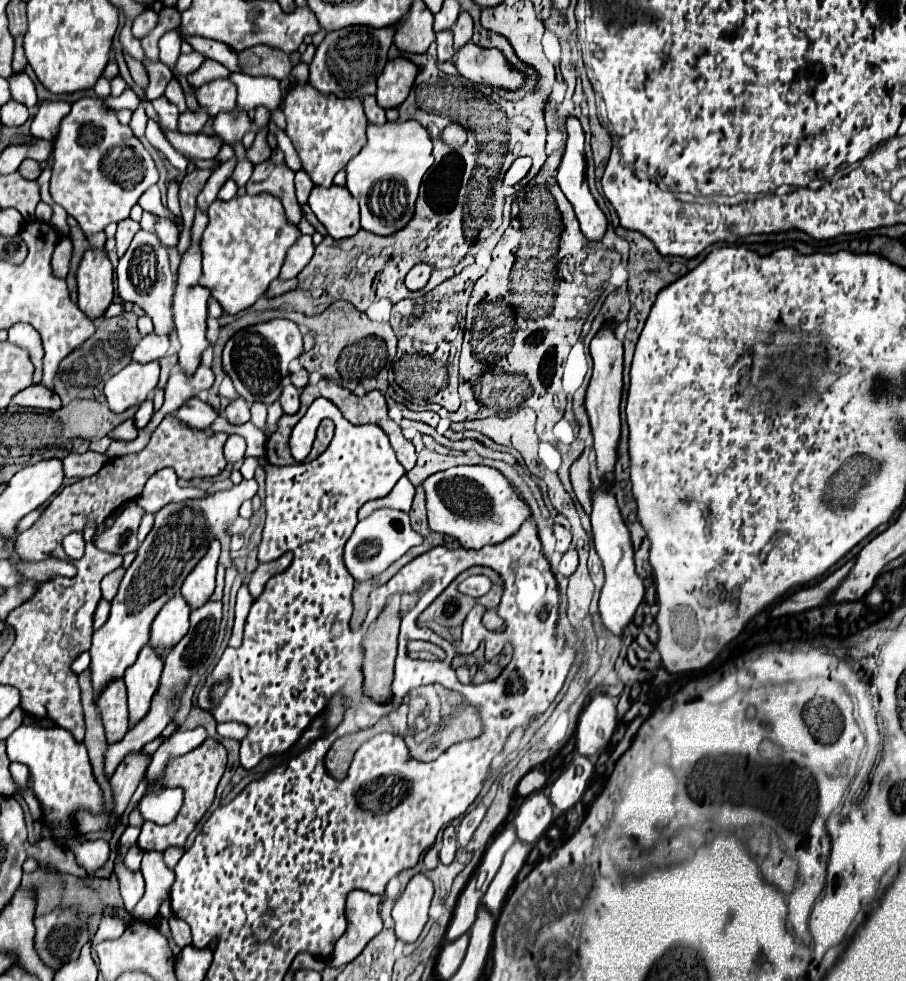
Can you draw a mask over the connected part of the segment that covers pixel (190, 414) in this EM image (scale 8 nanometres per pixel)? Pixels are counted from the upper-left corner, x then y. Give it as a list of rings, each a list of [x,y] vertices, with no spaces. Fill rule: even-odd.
[[[191,398],[191,400],[187,400],[187,404],[183,404],[183,408],[179,408],[177,416],[181,422],[189,424],[191,428],[207,430],[207,428],[211,428],[211,424],[219,416],[219,412],[211,404],[203,402],[199,398]]]

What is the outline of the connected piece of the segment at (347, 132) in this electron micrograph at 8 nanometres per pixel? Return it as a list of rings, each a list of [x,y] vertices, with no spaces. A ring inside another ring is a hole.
[[[309,82],[293,84],[285,96],[285,116],[287,116],[287,136],[291,138],[303,170],[319,186],[331,186],[339,170],[363,148],[367,116],[363,112],[363,102],[359,98],[337,98],[321,94]]]

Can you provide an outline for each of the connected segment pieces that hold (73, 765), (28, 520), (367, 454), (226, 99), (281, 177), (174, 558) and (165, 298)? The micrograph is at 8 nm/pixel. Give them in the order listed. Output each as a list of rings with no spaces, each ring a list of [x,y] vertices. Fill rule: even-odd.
[[[37,722],[21,726],[7,738],[7,755],[11,762],[21,762],[29,766],[33,780],[33,794],[41,802],[43,820],[53,834],[53,840],[63,844],[75,854],[75,860],[87,872],[95,872],[103,868],[109,860],[111,848],[107,840],[81,840],[81,832],[77,828],[77,812],[87,810],[91,814],[103,814],[103,790],[93,776],[93,768],[87,756],[87,748],[83,742],[75,740],[75,736],[61,726],[41,726]]]
[[[43,508],[34,510],[21,519],[16,529],[16,536],[30,528],[39,519],[42,510]]]
[[[317,398],[317,400],[307,408],[303,418],[293,426],[291,436],[289,436],[289,448],[291,448],[293,458],[295,458],[297,462],[301,462],[301,464],[289,466],[274,466],[269,464],[267,468],[265,468],[266,519],[265,528],[263,528],[263,540],[261,540],[261,544],[259,544],[259,562],[275,560],[275,558],[279,558],[279,556],[281,556],[283,552],[287,552],[287,550],[291,550],[291,552],[295,554],[295,556],[293,556],[293,562],[291,562],[291,566],[289,566],[285,572],[281,572],[279,576],[273,576],[273,578],[267,582],[263,594],[253,602],[251,612],[249,612],[249,616],[247,616],[247,622],[245,622],[245,638],[243,638],[241,648],[227,648],[227,650],[223,652],[223,656],[221,656],[219,664],[215,666],[213,674],[207,678],[205,688],[199,692],[199,706],[205,708],[205,710],[209,710],[209,698],[207,698],[209,684],[215,682],[215,680],[223,680],[223,674],[229,674],[231,686],[229,686],[227,694],[221,698],[219,706],[213,710],[213,718],[215,718],[217,722],[231,722],[231,720],[235,720],[235,722],[241,722],[241,724],[247,724],[247,726],[249,726],[249,734],[245,736],[243,742],[240,742],[239,751],[240,765],[247,770],[255,767],[255,764],[259,764],[259,760],[265,758],[265,756],[289,752],[289,750],[293,748],[293,744],[299,740],[299,736],[303,734],[303,730],[311,724],[311,720],[313,720],[319,712],[323,712],[323,708],[327,706],[327,702],[331,700],[331,696],[335,696],[337,692],[343,690],[343,680],[345,680],[349,674],[355,676],[355,670],[351,670],[351,648],[359,648],[359,636],[363,636],[363,632],[365,632],[367,626],[363,626],[362,624],[359,627],[361,630],[357,630],[357,632],[349,628],[349,620],[351,620],[351,612],[353,612],[353,606],[351,606],[351,590],[353,590],[353,582],[355,582],[355,580],[353,580],[353,576],[347,572],[347,568],[345,568],[345,564],[343,564],[343,548],[345,548],[345,542],[349,540],[349,536],[351,536],[353,530],[355,530],[355,524],[357,524],[357,510],[359,510],[367,500],[387,496],[387,494],[391,492],[391,488],[395,486],[395,482],[405,474],[405,468],[399,464],[399,460],[397,460],[397,456],[395,456],[395,452],[393,452],[393,448],[391,448],[391,444],[389,444],[387,434],[385,434],[379,426],[353,426],[351,422],[347,422],[347,420],[343,418],[343,414],[339,412],[339,408],[337,408],[331,400],[327,400],[327,398]],[[324,418],[331,418],[331,420],[335,422],[335,436],[333,436],[329,448],[327,448],[319,458],[315,458],[313,462],[303,462],[303,460],[307,458],[307,454],[311,452],[311,444],[313,444],[313,440],[315,440],[315,430],[317,430],[319,422]]]
[[[211,80],[197,90],[197,102],[205,106],[211,118],[217,112],[233,110],[237,106],[237,86],[231,80]]]
[[[267,160],[255,166],[255,172],[247,182],[247,192],[249,194],[271,192],[273,196],[279,196],[283,200],[287,218],[293,224],[299,224],[303,214],[301,214],[301,204],[297,202],[297,196],[295,196],[293,178],[295,178],[295,172],[289,166],[273,164],[271,160]]]
[[[255,478],[243,480],[231,490],[209,494],[203,500],[185,500],[177,504],[167,504],[155,516],[155,526],[147,534],[145,542],[137,550],[137,558],[127,568],[117,596],[111,602],[109,620],[95,630],[91,654],[91,672],[95,694],[113,678],[121,678],[123,672],[137,660],[141,648],[149,642],[149,626],[161,606],[171,600],[179,590],[187,574],[205,556],[213,540],[221,542],[221,560],[229,558],[231,534],[229,526],[239,516],[239,506],[243,500],[251,499],[257,492]]]
[[[139,230],[131,240],[127,252],[119,258],[117,266],[117,294],[123,302],[139,304],[147,316],[151,316],[157,334],[173,334],[171,320],[171,296],[173,296],[173,274],[169,266],[167,248],[159,242],[155,232]]]

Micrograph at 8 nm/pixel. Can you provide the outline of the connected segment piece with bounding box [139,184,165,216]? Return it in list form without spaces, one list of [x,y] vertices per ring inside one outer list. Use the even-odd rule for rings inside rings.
[[[157,184],[151,186],[141,198],[139,198],[139,204],[145,212],[155,212],[157,216],[161,216],[165,212],[165,206],[161,204],[161,194],[159,194],[159,188]]]

